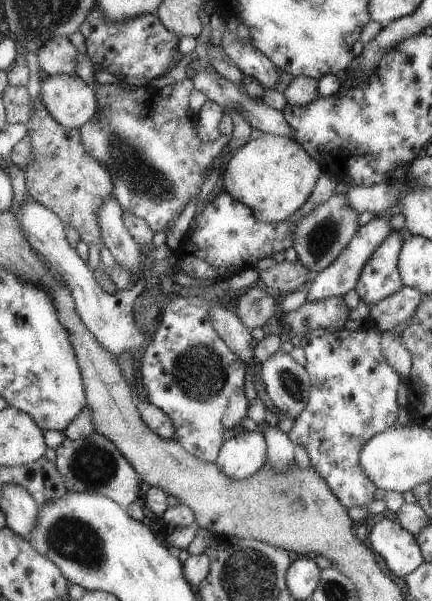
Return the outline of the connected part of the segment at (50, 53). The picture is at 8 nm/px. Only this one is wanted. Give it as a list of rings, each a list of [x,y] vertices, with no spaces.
[[[53,37],[37,53],[41,70],[46,75],[75,74],[76,49],[68,37]]]

